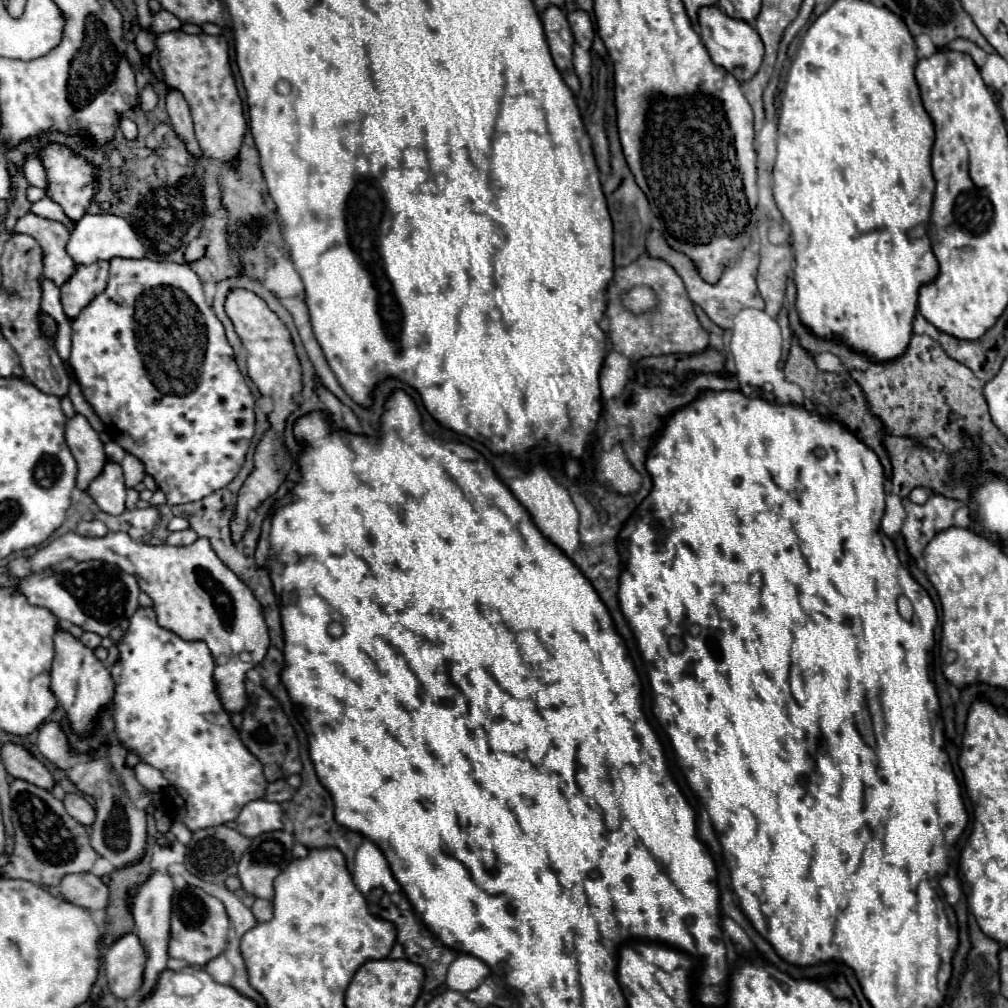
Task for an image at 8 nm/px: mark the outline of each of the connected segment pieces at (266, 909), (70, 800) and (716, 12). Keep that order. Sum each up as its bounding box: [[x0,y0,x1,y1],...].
[[252,899,272,923],[64,795,96,825],[698,7,764,83]]

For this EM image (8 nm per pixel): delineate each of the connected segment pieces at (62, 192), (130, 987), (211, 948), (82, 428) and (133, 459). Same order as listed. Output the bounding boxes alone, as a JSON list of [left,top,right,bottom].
[[40,145,96,221],[104,933,146,999],[168,887,230,967],[66,413,106,489],[122,453,146,487]]

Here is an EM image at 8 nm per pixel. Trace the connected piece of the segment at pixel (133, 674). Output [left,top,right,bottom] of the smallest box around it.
[112,607,268,831]

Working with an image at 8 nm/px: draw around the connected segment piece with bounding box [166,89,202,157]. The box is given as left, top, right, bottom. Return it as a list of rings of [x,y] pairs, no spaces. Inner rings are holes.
[[[168,89],[166,93],[166,109],[168,109],[168,115],[170,115],[170,123],[174,127],[174,131],[186,141],[186,147],[188,151],[198,157],[202,151],[198,147],[198,141],[194,137],[194,131],[192,131],[192,119],[190,119],[190,107],[184,99],[184,95],[176,89]]]

